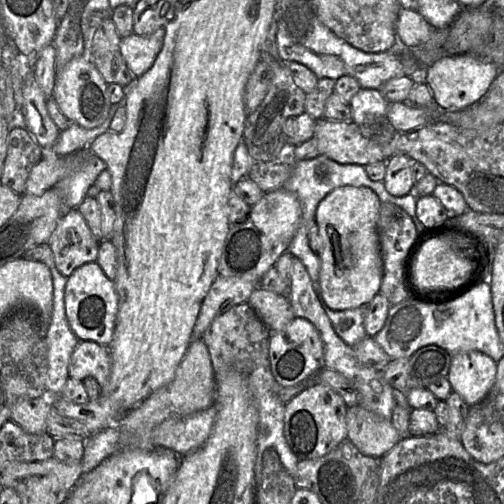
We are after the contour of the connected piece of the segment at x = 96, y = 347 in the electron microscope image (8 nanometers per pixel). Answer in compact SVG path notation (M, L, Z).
M79 341L71 354L68 374L70 378L82 382L87 377L92 377L98 382L100 389L103 389L108 383L111 364L108 345Z

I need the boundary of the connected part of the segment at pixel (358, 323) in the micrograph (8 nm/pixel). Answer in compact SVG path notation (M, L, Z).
M318 296L336 334L351 348L366 337L364 329L365 307L357 307L344 311L332 310L323 299Z

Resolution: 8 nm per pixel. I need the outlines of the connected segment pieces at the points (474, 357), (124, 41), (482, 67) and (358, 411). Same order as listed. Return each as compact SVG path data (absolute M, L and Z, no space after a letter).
M471 350L451 355L451 363L447 378L452 391L457 392L468 406L482 401L495 383L497 362L485 353Z
M164 28L150 35L142 36L133 32L127 37L121 37L120 52L129 70L136 77L143 75L152 67L163 47L164 37Z
M450 54L442 56L426 69L424 81L432 91L434 103L447 112L453 112L470 106L486 95L501 70L495 63L473 54Z
M358 405L347 408L346 426L347 438L367 456L382 458L402 439L391 420L376 416Z

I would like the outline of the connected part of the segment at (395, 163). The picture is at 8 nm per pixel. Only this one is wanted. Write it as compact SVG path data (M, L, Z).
M395 154L387 161L382 180L387 192L395 197L407 195L415 182L412 167L415 160L405 154Z

